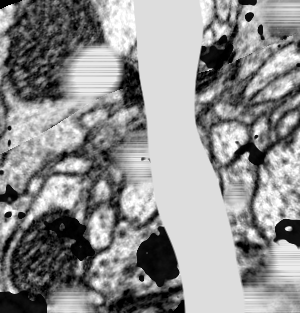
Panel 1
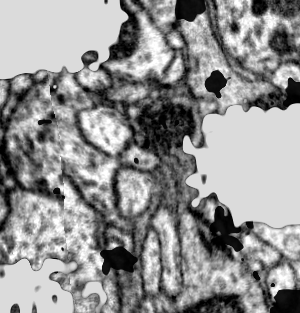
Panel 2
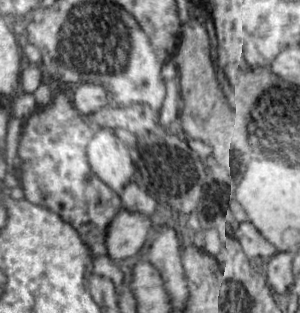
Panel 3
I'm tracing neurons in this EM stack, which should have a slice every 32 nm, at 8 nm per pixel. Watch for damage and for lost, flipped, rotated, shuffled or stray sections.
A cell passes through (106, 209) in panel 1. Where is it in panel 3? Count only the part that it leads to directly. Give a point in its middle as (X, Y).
(88, 98)

